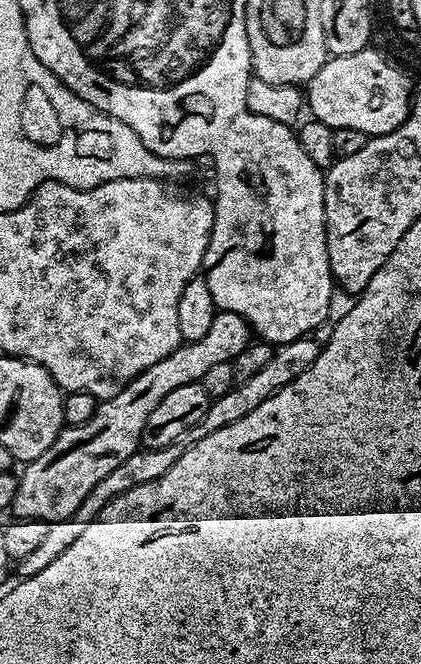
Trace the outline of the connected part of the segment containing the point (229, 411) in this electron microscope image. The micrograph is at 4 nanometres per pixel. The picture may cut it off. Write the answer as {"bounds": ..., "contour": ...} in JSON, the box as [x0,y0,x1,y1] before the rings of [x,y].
{"bounds":[15,335,322,578],"contour":[[[306,335],[289,344],[279,345],[273,351],[270,362],[266,362],[266,366],[262,366],[262,370],[258,370],[258,374],[240,380],[230,391],[222,394],[222,398],[211,401],[206,414],[202,414],[202,422],[190,426],[190,430],[186,430],[186,434],[182,434],[180,439],[170,442],[170,446],[141,447],[134,454],[130,454],[130,458],[126,458],[126,462],[120,463],[115,470],[110,470],[110,474],[106,474],[106,478],[102,478],[102,482],[98,482],[98,486],[94,486],[94,490],[90,490],[90,494],[86,494],[82,506],[78,506],[78,510],[74,510],[74,514],[70,514],[70,518],[62,518],[48,526],[44,541],[15,565],[15,575],[17,572],[17,577],[23,578],[46,570],[46,566],[50,566],[50,562],[54,562],[54,558],[59,558],[69,546],[74,546],[74,541],[80,537],[82,530],[86,530],[86,526],[90,526],[90,522],[94,522],[94,518],[98,518],[98,514],[102,514],[102,510],[111,500],[126,494],[126,490],[134,490],[134,486],[142,486],[146,482],[154,482],[158,478],[162,478],[162,474],[166,474],[166,470],[170,470],[170,466],[174,466],[174,462],[178,462],[178,458],[182,458],[187,445],[206,438],[206,434],[214,434],[214,430],[222,430],[222,426],[230,426],[230,422],[238,422],[238,418],[246,418],[246,414],[250,414],[250,410],[262,406],[262,402],[266,402],[266,398],[270,398],[278,390],[282,390],[282,386],[290,386],[290,382],[294,382],[294,378],[298,378],[298,374],[302,374],[310,366],[314,366],[314,358],[318,358],[321,347],[322,345],[317,340],[313,340],[311,335]]]}

